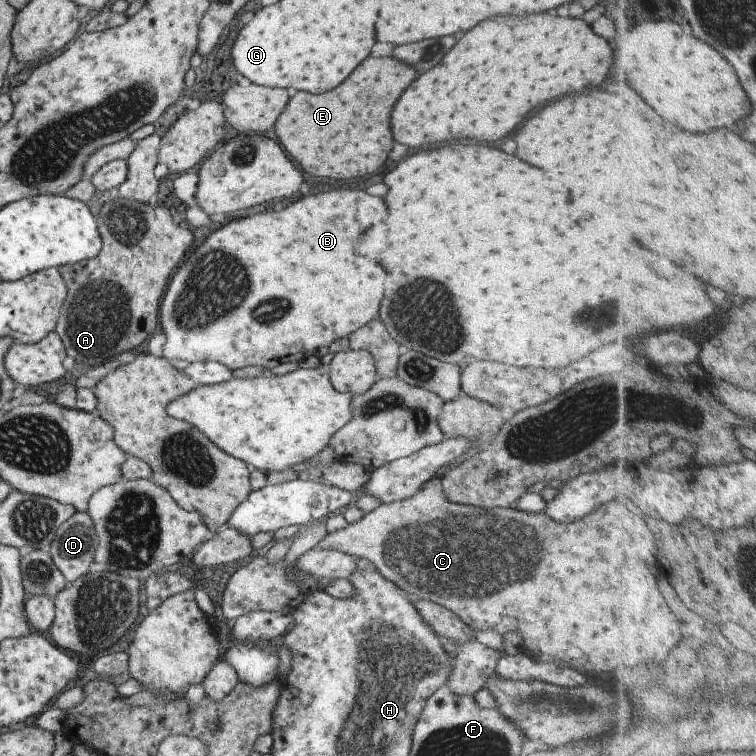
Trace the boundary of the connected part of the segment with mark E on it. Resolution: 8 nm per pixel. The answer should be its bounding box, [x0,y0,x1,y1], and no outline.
[273,56,417,180]

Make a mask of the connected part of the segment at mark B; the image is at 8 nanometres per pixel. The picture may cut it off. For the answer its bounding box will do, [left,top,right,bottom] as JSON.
[159,188,387,370]

